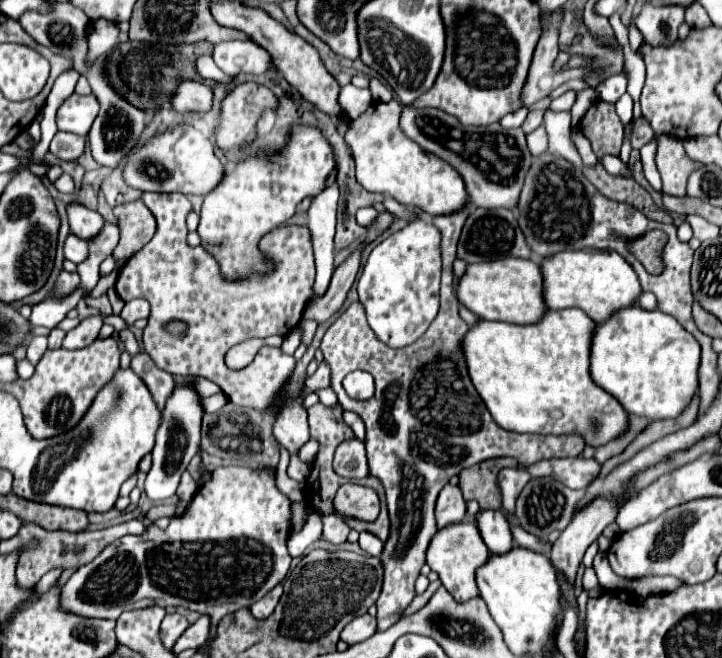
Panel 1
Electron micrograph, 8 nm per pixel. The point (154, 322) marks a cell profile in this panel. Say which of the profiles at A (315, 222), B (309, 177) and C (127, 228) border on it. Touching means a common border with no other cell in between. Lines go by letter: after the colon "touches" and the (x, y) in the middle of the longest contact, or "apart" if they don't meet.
A: touches (314, 261)
B: touches (220, 267)
C: touches (155, 228)

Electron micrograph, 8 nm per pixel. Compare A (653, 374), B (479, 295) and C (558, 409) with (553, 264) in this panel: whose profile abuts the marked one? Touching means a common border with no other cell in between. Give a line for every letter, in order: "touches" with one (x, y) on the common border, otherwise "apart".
A: touches (615, 314)
B: touches (543, 285)
C: touches (579, 309)

